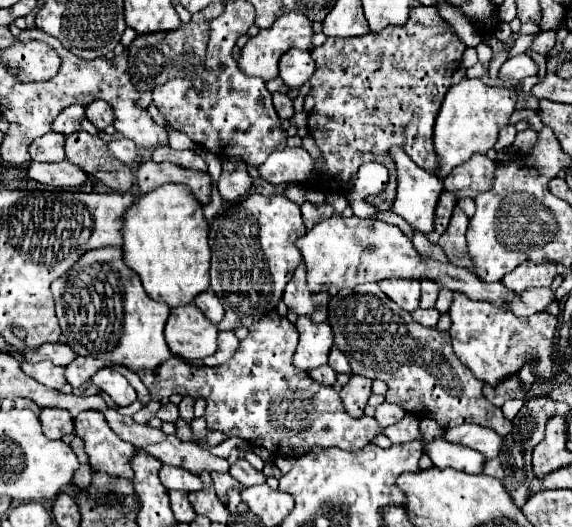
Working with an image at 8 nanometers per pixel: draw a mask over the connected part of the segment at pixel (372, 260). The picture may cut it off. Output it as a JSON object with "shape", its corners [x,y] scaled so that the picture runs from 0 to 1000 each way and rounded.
{"shape":[[[584,406],[573,417],[556,421],[545,436],[517,459],[521,474],[528,478],[535,512],[538,512],[538,546],[545,554],[559,554],[570,543],[622,543],[636,535],[664,535],[668,528],[748,528],[769,535],[776,546],[790,554],[815,554],[825,569],[853,569],[853,573],[892,573],[892,584],[906,600],[930,600],[937,592],[955,588],[958,577],[972,569],[972,554],[962,543],[927,546],[916,558],[899,558],[878,543],[878,535],[850,539],[818,509],[801,509],[794,501],[769,501],[762,493],[738,493],[734,482],[724,474],[720,459],[703,444],[696,429],[675,425],[654,414],[626,414],[626,410],[591,410]]]}

